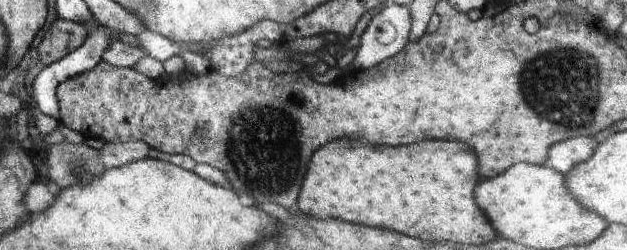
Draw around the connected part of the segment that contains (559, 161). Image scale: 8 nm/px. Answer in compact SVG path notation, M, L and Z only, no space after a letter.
M595 137L569 138L565 142L555 144L555 148L551 148L551 160L547 160L547 166L555 168L557 172L569 174L571 168L589 160L597 147Z

